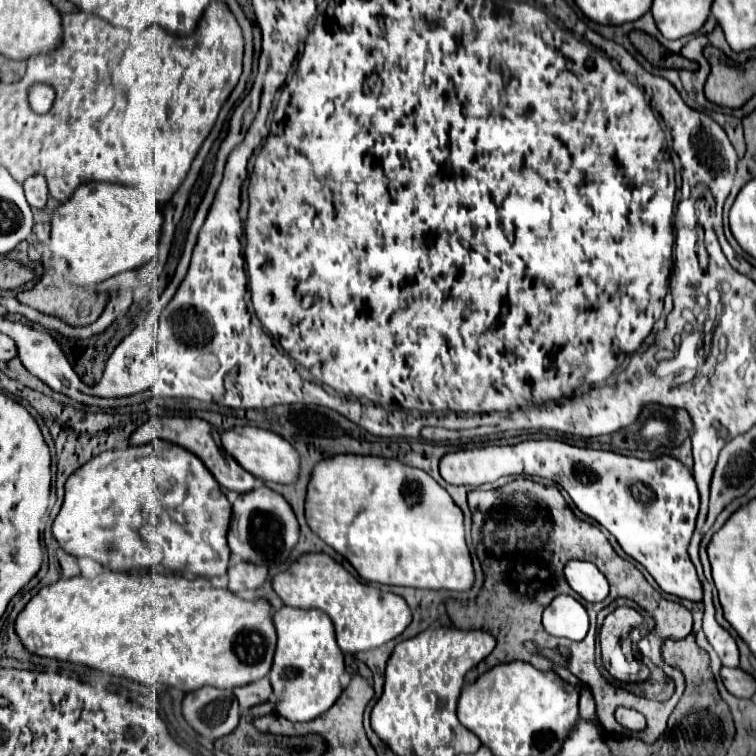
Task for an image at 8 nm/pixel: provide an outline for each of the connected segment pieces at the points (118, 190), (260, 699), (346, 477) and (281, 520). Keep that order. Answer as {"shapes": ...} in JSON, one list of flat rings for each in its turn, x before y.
{"shapes":[[[84,183,76,193,64,201,52,213,52,233,50,251,54,259,64,259,68,263,68,281,76,287,94,287,122,271,138,269,158,255,158,237,162,227,162,207,154,197,146,197,134,187,122,187,112,183]],[[264,677,260,681,256,681,256,683,250,683,250,685,244,685,244,687,236,687,234,695,236,695,240,707,248,709,248,707,260,705,260,703,266,703,270,699,270,695,272,695,272,687,270,687,268,677]],[[336,455,314,467,306,495,306,521,312,531,336,553,346,557,358,575,368,583,414,587,414,589,448,589,470,591,476,575,470,551,464,539,464,513,426,471,408,467,394,459]],[[266,485,238,495,232,505,232,521,228,529,228,545,232,555,252,565,280,565,284,563,298,543,300,527,288,501]]]}

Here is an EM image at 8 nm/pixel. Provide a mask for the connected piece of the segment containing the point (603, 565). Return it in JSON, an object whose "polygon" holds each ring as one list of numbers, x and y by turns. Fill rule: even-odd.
{"polygon":[[520,477,520,479,508,483,500,489,494,489,494,491,480,491,480,489,470,491,468,505,472,511,472,539,478,539,476,553,480,557,486,581,484,581,484,589,480,591,480,595,474,603,450,599,450,601,446,601,446,611,456,629,480,629,480,631,490,633,496,639,494,653,490,653,474,669,476,675,492,669,494,665,512,663,512,661,530,663,532,667,536,667,540,671,554,671,554,663,542,663,542,657,530,655,522,647,522,643,536,641,540,647,548,647,548,649,564,649,566,647,566,657,568,657,566,669,592,689,598,717,612,717,612,713,620,705,640,711,646,717,648,725,644,731,640,731,640,733,628,731,628,735,642,739,646,745,652,745,666,729,668,715,672,713,672,709,678,703,678,691,674,693,674,697,670,701,658,703,658,701,644,701,642,697,630,695,628,691,606,683,606,679,602,679,600,671,594,665,596,613,600,609,604,609,610,601,614,601,616,597,628,597,628,599,636,601,644,611,648,611,648,615,652,615,652,619,656,623,654,631,652,631,654,637,680,639,680,637,690,635,690,631,692,631,690,611,684,605,670,601,660,591,656,591,630,561,622,559,612,549,612,545,608,543,608,539,604,537,604,533,598,527,590,525,588,521,578,519,572,513,572,509,568,507,568,503,564,501,558,487,546,487,546,485,540,485,530,479],[570,559,586,559,586,561,592,561,598,565,600,573,606,575,606,579,610,583,610,595,604,601,588,603,578,593,574,593,570,589,570,585,566,583,564,573,562,573,566,561,570,561],[556,595,572,595,586,607,586,611,590,615,590,631,588,631,586,639,582,639,580,643,574,643,568,639,556,639,542,629,542,623,540,623,542,611,546,609,546,605,550,605,550,601]]}

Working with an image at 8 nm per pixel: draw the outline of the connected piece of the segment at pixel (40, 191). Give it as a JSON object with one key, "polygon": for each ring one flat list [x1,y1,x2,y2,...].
{"polygon":[[32,175,28,177,24,183,24,193,26,193,26,199,32,207,44,207,46,205,46,197,48,197,48,187,46,187,46,181,44,177,40,175]]}

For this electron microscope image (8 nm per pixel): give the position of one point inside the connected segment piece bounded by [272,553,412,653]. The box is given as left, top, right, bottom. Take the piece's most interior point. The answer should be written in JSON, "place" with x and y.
{"place":[364,617]}

